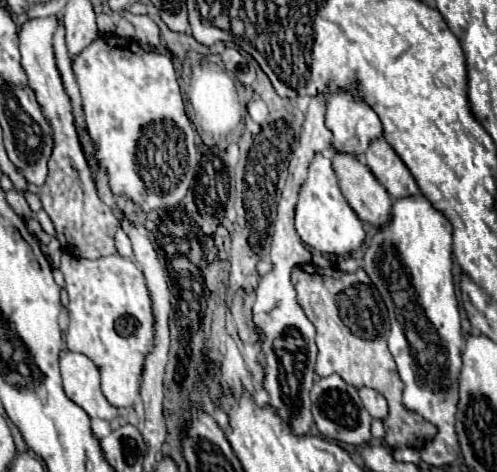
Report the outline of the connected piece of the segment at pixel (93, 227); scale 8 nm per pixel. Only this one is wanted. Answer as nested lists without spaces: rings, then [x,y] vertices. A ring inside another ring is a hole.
[[[50,16],[24,22],[20,30],[20,56],[22,56],[20,64],[28,78],[28,86],[34,90],[40,110],[54,132],[54,148],[48,160],[48,178],[40,188],[38,196],[42,200],[42,208],[46,210],[56,228],[56,238],[64,252],[78,258],[112,256],[118,254],[114,246],[118,220],[112,214],[112,210],[98,198],[90,166],[78,142],[74,118],[70,112],[70,98],[66,98],[66,92],[62,90],[62,80],[58,78],[58,68],[54,66],[54,50],[50,46],[54,36],[54,26],[56,26],[56,16]]]

